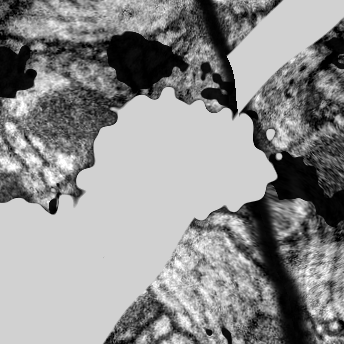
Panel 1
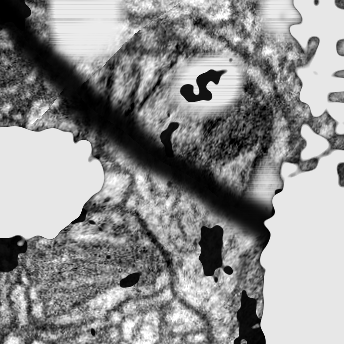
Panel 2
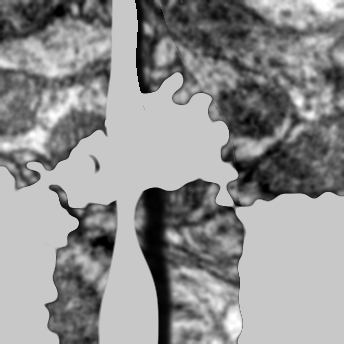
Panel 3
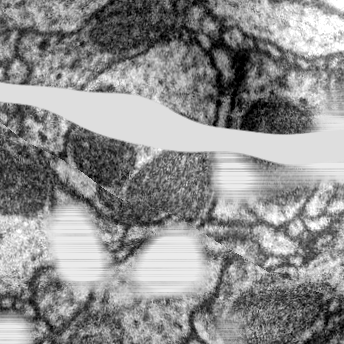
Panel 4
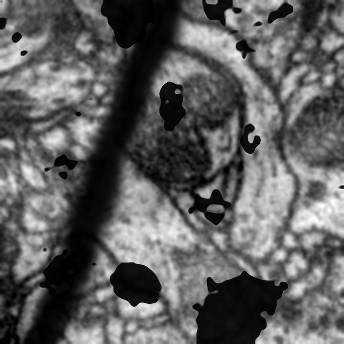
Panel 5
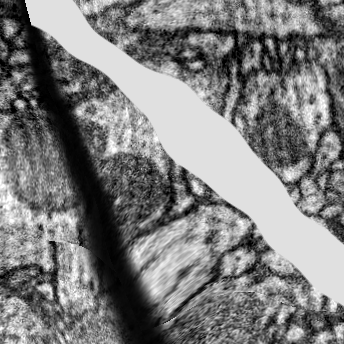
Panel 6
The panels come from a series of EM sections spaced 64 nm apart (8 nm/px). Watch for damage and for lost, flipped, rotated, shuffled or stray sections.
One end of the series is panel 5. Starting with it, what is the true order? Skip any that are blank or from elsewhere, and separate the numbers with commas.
5, 2, 6, 1, 4, 3

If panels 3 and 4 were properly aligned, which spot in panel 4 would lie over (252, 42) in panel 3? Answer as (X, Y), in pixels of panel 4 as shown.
(89, 50)

